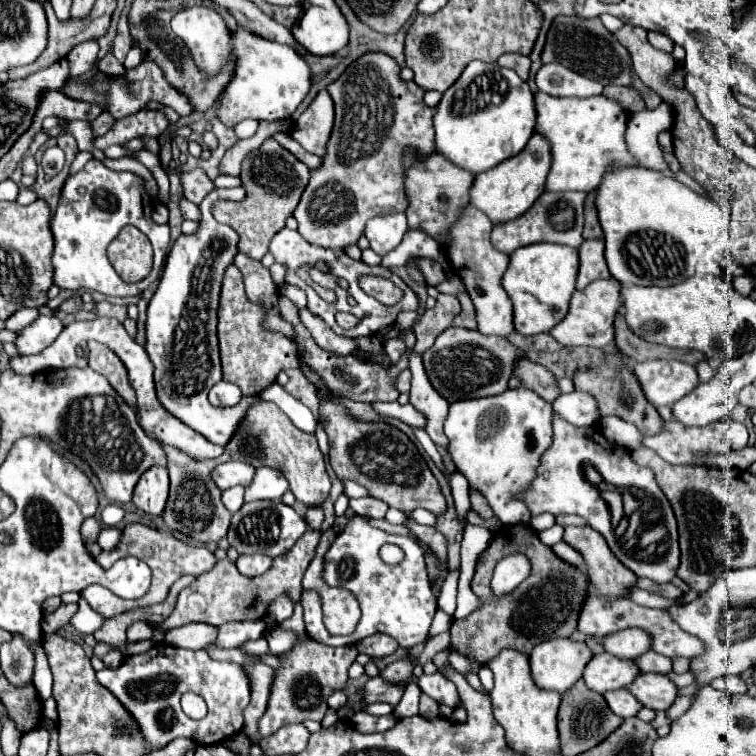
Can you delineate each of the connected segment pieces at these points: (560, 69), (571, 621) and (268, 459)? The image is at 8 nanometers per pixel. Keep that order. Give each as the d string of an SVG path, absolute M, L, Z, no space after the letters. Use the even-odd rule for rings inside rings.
M557 62L543 64L535 82L541 92L551 96L595 96L603 90L603 84L593 82Z
M527 524L501 526L493 534L493 540L487 546L487 550L479 556L477 570L471 580L471 590L481 600L481 606L467 620L453 622L449 630L451 648L445 652L439 652L433 658L435 666L441 670L449 662L447 654L451 650L465 654L465 656L473 656L481 664L487 664L487 660L495 658L503 648L515 648L525 654L531 654L533 646L537 646L539 642L551 640L555 636L571 636L577 628L581 608L587 600L587 584L589 584L589 576L575 566L571 570L567 562L555 556L555 552L539 540L533 528L529 528ZM515 552L521 552L531 560L533 564L531 576L523 580L511 594L493 598L491 594L493 568L501 558L515 554Z
M265 400L249 408L245 424L239 426L237 434L225 446L225 454L213 460L213 464L223 464L231 460L241 460L255 468L261 466L271 466L277 470L281 468L281 472L291 484L291 492L295 494L295 498L307 506L323 504L323 500L331 490L331 480L325 470L325 460L321 456L321 450L317 446L317 438L295 428L291 420L275 404Z

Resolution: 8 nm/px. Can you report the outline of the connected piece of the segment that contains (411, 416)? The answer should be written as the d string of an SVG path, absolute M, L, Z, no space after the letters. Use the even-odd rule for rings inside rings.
M393 402L393 404L373 404L375 412L379 412L381 416L393 416L393 418L399 418L404 423L418 427L426 425L426 418L423 414L418 412L409 402L407 404L399 404L399 402Z

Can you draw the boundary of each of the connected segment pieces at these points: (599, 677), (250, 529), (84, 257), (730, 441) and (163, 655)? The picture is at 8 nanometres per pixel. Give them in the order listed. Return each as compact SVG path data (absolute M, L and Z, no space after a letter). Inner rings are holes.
M599 654L585 666L583 680L591 690L599 694L607 690L619 690L631 686L631 682L639 676L639 666L635 660L619 660L613 654Z
M255 500L249 504L243 504L239 512L233 514L227 540L233 548L237 548L239 554L269 554L271 558L277 558L289 550L303 532L307 532L309 526L303 516L299 516L291 506L283 502L273 500Z
M87 162L81 172L69 176L59 196L59 206L51 220L53 232L53 284L65 290L93 290L105 296L137 296L159 276L167 246L170 246L170 228L168 224L159 225L151 220L153 202L147 198L143 180L133 172L111 172L101 162ZM133 224L149 238L155 250L155 262L151 274L137 282L125 284L117 278L115 270L107 260L107 244L121 232L123 226Z
M671 420L671 422L663 424L663 430L659 434L643 438L643 446L655 450L663 460L667 460L671 464L695 464L693 454L699 452L699 450L725 454L729 450L745 448L747 446L747 428L745 428L745 424L733 422L733 420L713 422L713 424L703 426L703 428L689 428L689 426L683 426L677 420Z
M165 642L155 644L143 654L127 656L115 670L99 670L97 680L121 700L133 718L137 718L143 738L157 748L167 746L179 736L189 738L199 746L211 746L239 734L243 730L243 710L251 696L249 676L243 666L213 660L207 650L185 650ZM185 692L195 692L207 702L209 712L205 718L193 720L181 710L179 698Z

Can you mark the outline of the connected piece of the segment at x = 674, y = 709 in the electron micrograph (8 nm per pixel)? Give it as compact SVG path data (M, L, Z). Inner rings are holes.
M679 696L679 698L673 702L673 706L667 710L669 718L671 718L671 720L679 718L691 704L693 704L693 696Z

